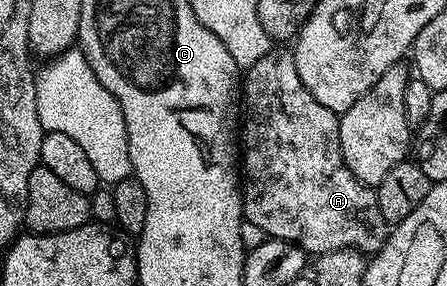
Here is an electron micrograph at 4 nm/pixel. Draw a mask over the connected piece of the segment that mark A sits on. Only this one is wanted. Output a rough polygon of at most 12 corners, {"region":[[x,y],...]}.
{"region":[[271,46],[244,71],[242,218],[317,257],[388,238],[339,116]]}

